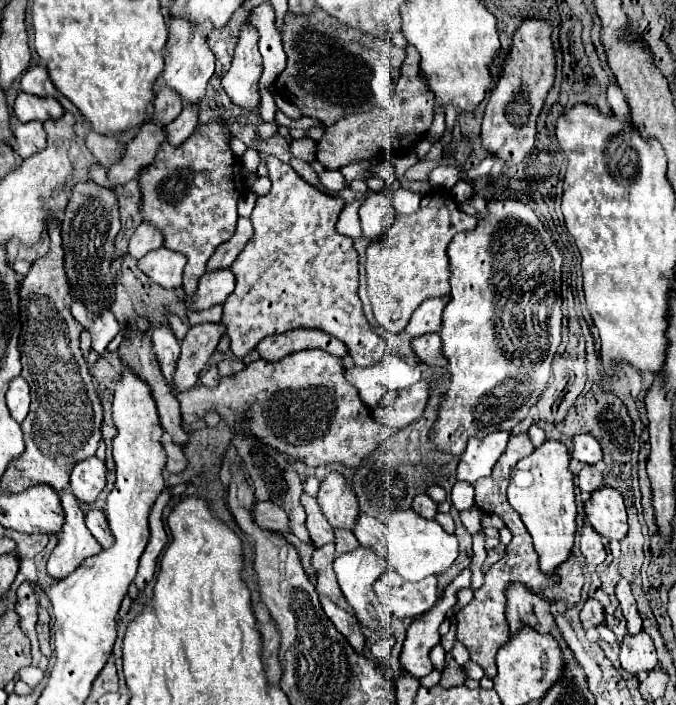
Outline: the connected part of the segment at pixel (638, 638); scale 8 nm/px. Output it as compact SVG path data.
M640 632L636 636L628 634L620 646L620 664L626 672L634 676L652 672L658 664L652 638L646 632Z

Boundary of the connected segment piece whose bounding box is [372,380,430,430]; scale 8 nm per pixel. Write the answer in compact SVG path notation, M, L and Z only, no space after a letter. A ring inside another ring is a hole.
M418 380L410 388L396 390L396 400L390 406L380 406L372 412L374 420L378 424L384 424L384 426L390 426L396 430L416 422L426 408L428 388L430 386L426 380Z

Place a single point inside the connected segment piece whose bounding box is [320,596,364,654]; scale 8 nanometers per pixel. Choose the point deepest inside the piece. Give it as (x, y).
(346, 624)

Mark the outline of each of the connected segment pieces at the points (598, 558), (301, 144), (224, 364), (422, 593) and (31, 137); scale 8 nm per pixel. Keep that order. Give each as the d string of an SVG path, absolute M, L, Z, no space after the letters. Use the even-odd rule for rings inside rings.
M584 520L584 526L580 530L580 550L586 558L588 568L596 568L600 562L606 560L606 550L604 550L604 544L602 544L602 536L586 520Z
M300 138L290 142L290 152L294 157L311 163L315 160L316 146L312 138Z
M222 360L222 362L218 364L218 372L220 372L220 376L236 374L236 372L240 372L242 368L244 368L244 362L240 362L240 360Z
M388 568L376 582L374 592L386 612L396 618L416 618L436 602L436 576L420 582L406 582L394 568Z
M16 117L11 118L13 125L15 151L20 158L28 158L42 148L46 148L46 132L42 122L21 123Z

